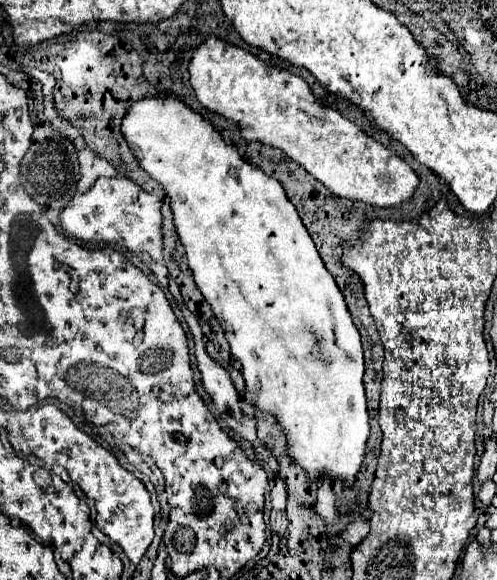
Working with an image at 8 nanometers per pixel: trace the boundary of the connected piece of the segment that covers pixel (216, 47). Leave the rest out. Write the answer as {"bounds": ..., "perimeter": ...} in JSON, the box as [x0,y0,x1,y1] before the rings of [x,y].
{"bounds":[189,35,419,207],"perimeter":[[[213,35],[197,47],[189,73],[195,95],[205,109],[237,123],[245,141],[281,149],[333,195],[375,207],[401,205],[413,197],[419,185],[415,171],[339,111],[321,105],[301,77],[271,67]]]}

